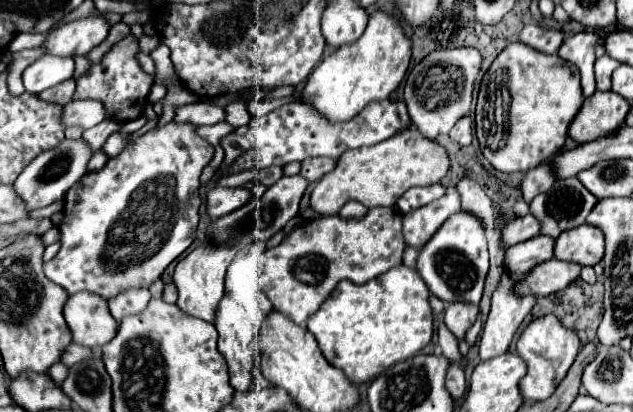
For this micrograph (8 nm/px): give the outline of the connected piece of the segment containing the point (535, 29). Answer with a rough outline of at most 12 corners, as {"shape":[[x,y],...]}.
{"shape":[[527,24],[519,40],[555,54],[565,32],[541,24]]}

